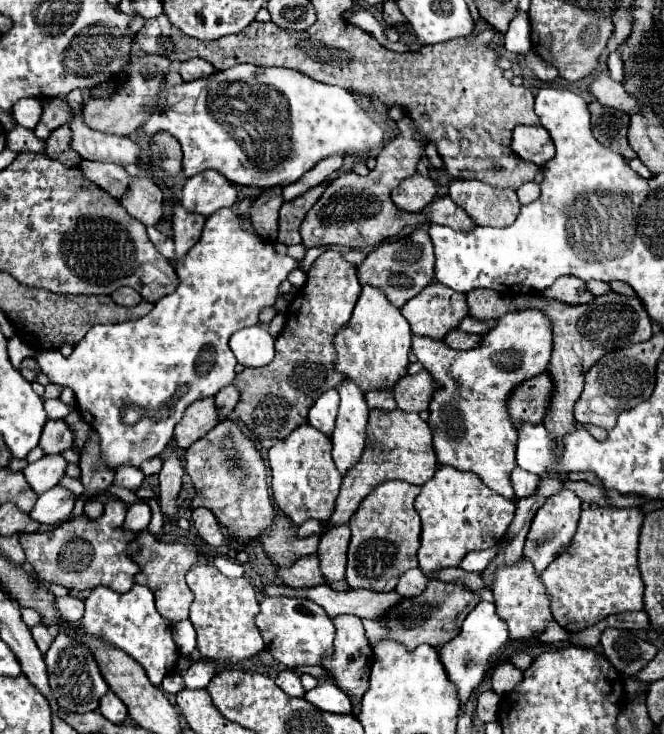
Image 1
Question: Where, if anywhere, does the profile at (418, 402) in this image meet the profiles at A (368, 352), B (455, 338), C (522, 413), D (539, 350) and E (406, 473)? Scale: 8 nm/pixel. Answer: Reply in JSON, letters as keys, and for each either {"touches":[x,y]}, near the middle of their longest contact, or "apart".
{"A":{"touches":[399,378]},"B":"apart","C":"apart","D":{"touches":[434,382]},"E":{"touches":[406,410]}}

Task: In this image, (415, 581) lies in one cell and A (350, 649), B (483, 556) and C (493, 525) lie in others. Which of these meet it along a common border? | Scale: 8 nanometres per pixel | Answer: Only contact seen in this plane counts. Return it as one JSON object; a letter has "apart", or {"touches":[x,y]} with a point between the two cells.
{"A":"apart","B":"apart","C":{"touches":[422,573]}}

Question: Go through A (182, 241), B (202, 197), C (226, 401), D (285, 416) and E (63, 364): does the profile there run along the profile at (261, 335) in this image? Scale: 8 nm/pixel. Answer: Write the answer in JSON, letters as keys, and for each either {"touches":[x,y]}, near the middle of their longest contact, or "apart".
{"A":"apart","B":"apart","C":"apart","D":{"touches":[269,362]},"E":{"touches":[233,334]}}

